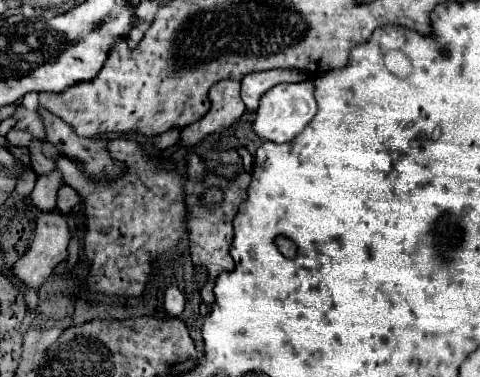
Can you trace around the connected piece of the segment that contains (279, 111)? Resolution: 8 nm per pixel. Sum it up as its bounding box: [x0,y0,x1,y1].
[252,81,316,143]

